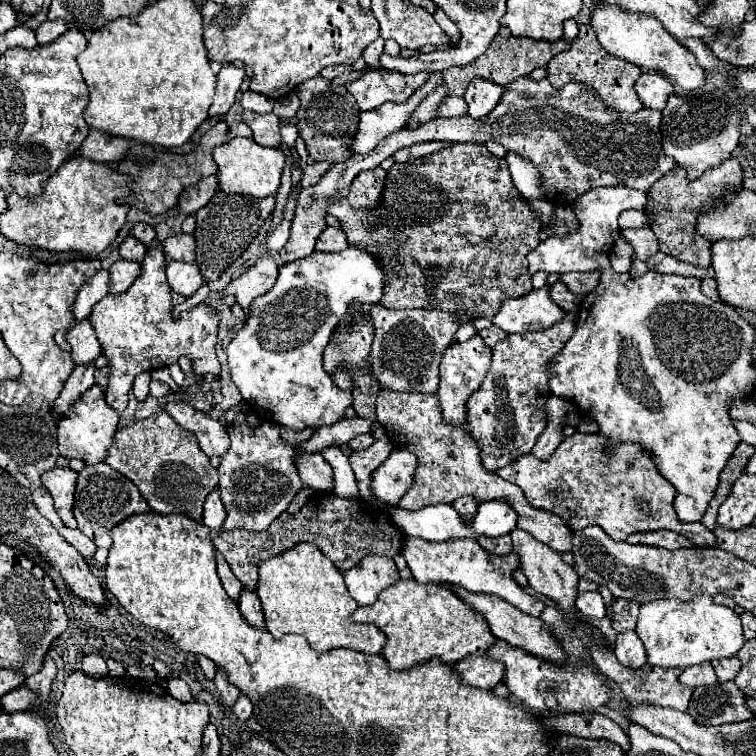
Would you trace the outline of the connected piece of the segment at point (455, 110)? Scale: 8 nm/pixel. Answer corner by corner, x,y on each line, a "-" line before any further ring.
449,97
439,107
439,117
459,117
467,113
467,103
463,97

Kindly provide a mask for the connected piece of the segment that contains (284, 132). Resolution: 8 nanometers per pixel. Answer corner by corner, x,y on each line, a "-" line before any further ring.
281,125
281,137
283,137
283,143
289,147
289,151
295,151
297,129
293,125

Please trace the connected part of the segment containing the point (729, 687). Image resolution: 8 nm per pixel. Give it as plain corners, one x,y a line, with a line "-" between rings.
733,681
695,687
687,713
701,725
723,725
753,717
745,707
745,695

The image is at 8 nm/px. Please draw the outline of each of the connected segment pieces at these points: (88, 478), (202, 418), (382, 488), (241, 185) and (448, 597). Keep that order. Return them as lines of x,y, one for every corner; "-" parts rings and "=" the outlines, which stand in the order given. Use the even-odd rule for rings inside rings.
99,463
93,467
85,467
77,475
77,489
75,489
75,503
73,515
77,519
79,531
83,531
97,547
111,547
111,529
119,525
123,519
149,511
149,505
141,497
139,489
121,473
111,469
107,463
=
169,403
167,407
163,407
163,411
169,413
181,427
195,433
205,455
209,457
225,455
229,447
229,435
219,421
213,421
211,417
193,409
187,403
=
393,449
389,459
373,471
373,493
377,499
397,505
413,483
417,457
407,449
=
233,137
229,143
215,147
213,161
217,165
217,187
223,193
239,193
251,197
267,197
279,189
285,155
281,149
269,149
255,143
255,139
=
415,579
397,581
395,585
385,589
373,605
359,607
353,613
353,621
375,623
387,635
387,645
383,647
381,655
389,661
391,669
411,669
419,663
427,663
433,657
439,657
441,661
453,665
467,655
485,655
495,645
495,637
481,613
477,613
471,605
459,599
449,587
425,587

